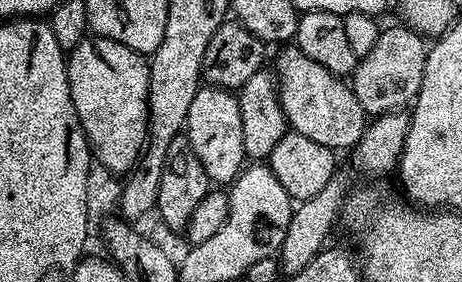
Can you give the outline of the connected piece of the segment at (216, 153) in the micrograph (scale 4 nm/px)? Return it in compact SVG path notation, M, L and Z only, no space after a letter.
M204 84L193 95L185 134L211 183L234 182L245 168L245 139L241 137L241 107L238 96L230 89L218 89L216 85Z

